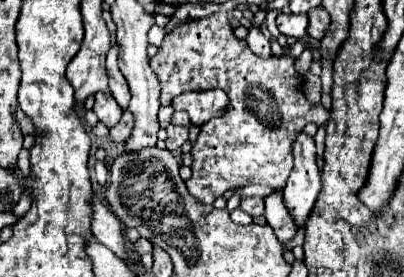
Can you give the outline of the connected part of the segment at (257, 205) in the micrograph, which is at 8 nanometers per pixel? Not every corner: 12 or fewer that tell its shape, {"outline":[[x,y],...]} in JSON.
{"outline":[[241,198],[243,212],[263,214],[263,198]]}

